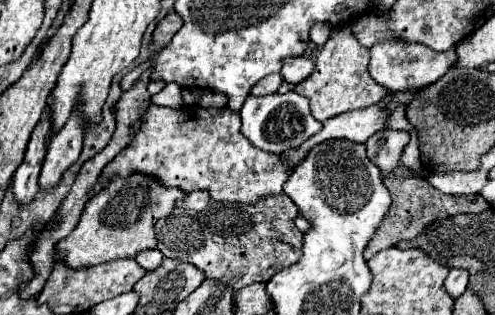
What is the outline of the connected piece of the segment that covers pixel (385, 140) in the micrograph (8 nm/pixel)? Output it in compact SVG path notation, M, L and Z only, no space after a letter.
M382 129L366 141L368 159L380 169L382 177L390 177L394 169L400 167L400 157L408 141L410 141L408 131L394 129Z

